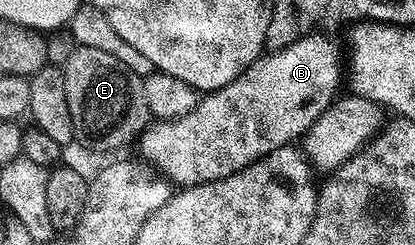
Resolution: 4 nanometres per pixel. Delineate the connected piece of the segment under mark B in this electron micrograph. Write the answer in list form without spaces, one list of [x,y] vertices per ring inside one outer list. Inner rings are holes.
[[[320,32],[307,33],[302,39],[290,43],[290,47],[261,56],[260,60],[226,87],[215,93],[203,94],[190,115],[177,121],[156,121],[149,124],[140,134],[139,156],[155,166],[173,186],[187,187],[226,179],[226,175],[242,171],[275,149],[299,142],[318,117],[337,100],[341,92],[340,85],[342,89],[342,49],[340,53],[339,47]]]

